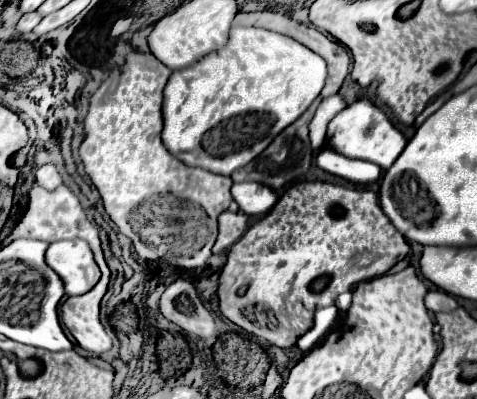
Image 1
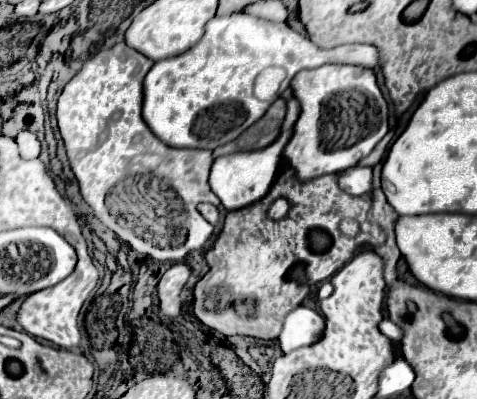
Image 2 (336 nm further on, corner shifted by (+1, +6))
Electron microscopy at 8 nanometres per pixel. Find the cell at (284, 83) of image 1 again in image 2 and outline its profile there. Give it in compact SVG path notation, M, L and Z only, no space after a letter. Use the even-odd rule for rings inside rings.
M246 13L216 15L206 23L204 37L196 47L152 65L144 77L142 119L150 131L170 147L212 151L238 137L270 107L268 101L260 101L252 93L258 71L272 65L286 69L286 79L280 85L280 91L284 91L298 71L324 63L350 63L372 69L380 65L380 55L372 45L320 49L308 37L290 29L288 23L274 23Z

